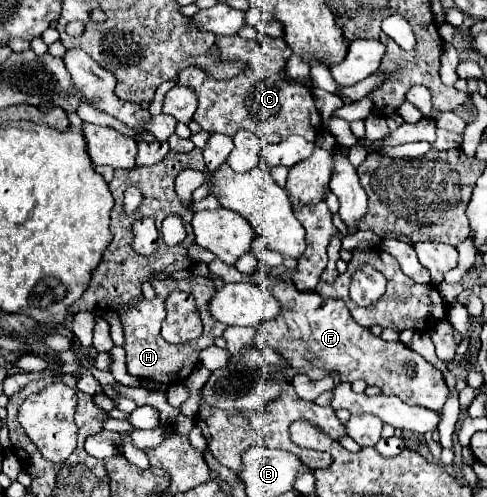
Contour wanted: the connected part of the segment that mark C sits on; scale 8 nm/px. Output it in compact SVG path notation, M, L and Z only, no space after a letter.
M239 36L217 38L217 46L225 60L239 58L245 62L245 70L239 76L217 82L205 76L201 70L183 70L177 80L177 86L195 90L199 104L193 120L201 124L203 130L221 132L227 136L233 136L237 130L249 130L267 144L277 144L291 134L299 134L309 142L315 142L321 126L321 116L315 108L313 94L305 86L281 80L279 70L283 68L285 60L279 48L267 48L257 40L245 40Z

